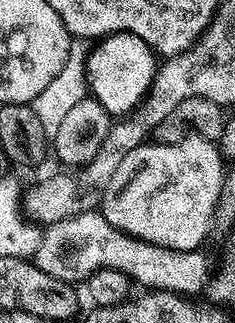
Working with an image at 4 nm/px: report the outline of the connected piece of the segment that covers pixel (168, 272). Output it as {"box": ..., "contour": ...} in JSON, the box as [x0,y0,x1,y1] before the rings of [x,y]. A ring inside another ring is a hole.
{"box":[33,211,208,295],"contour":[[[88,211],[48,224],[42,230],[39,246],[33,254],[35,266],[53,279],[80,283],[94,278],[98,269],[118,271],[136,281],[147,291],[160,289],[180,295],[195,295],[208,284],[207,257],[199,249],[170,249],[130,237],[103,217],[102,212]]]}

